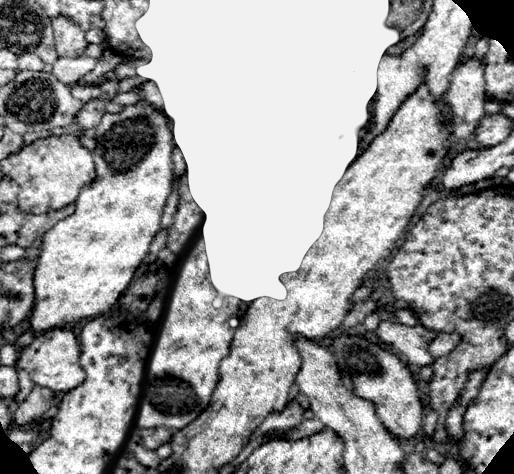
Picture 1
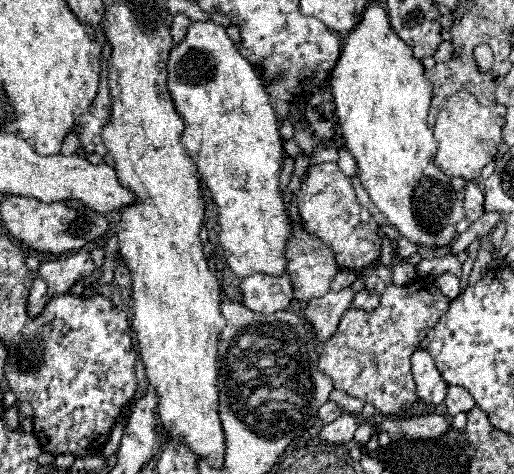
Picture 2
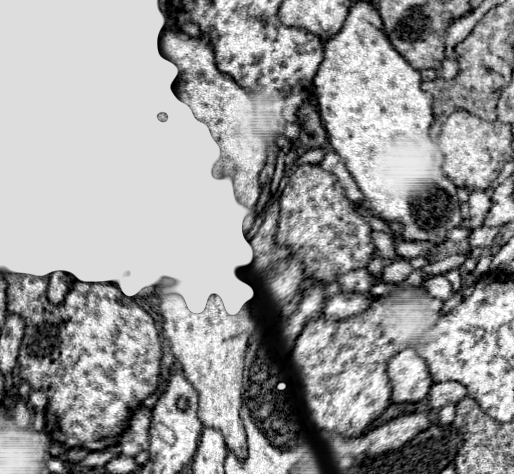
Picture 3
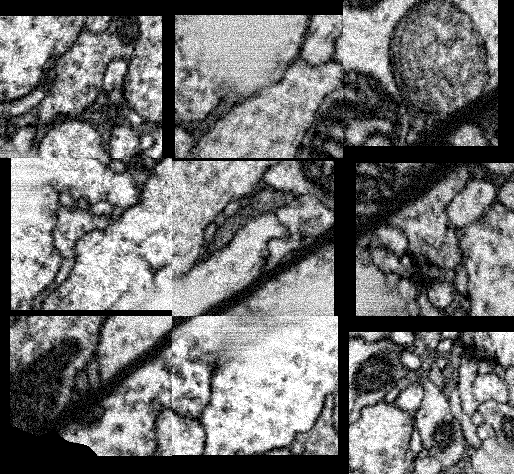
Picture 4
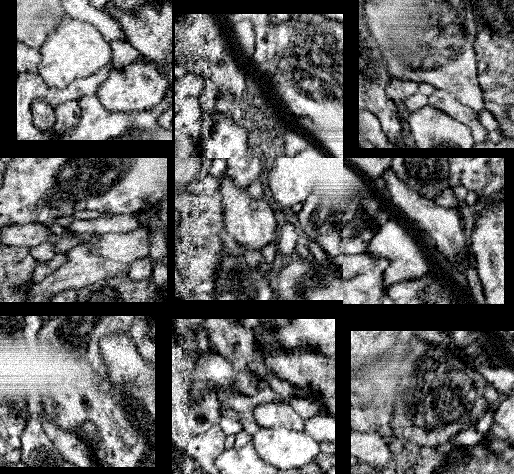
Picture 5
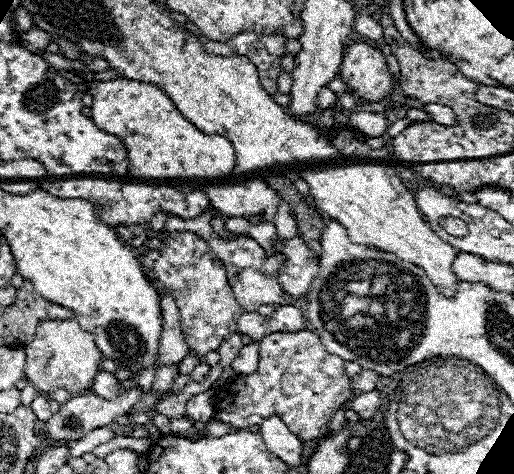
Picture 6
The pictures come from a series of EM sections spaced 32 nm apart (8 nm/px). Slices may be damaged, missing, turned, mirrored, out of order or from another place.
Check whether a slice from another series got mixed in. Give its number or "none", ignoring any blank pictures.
5

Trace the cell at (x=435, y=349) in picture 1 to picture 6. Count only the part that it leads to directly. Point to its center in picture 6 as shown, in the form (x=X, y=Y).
(x=441, y=113)

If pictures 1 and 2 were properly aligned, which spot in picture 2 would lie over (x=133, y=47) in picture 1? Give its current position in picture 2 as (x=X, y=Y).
(x=493, y=283)

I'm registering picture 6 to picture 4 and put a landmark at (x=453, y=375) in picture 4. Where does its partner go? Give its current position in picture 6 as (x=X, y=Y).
(x=131, y=431)

